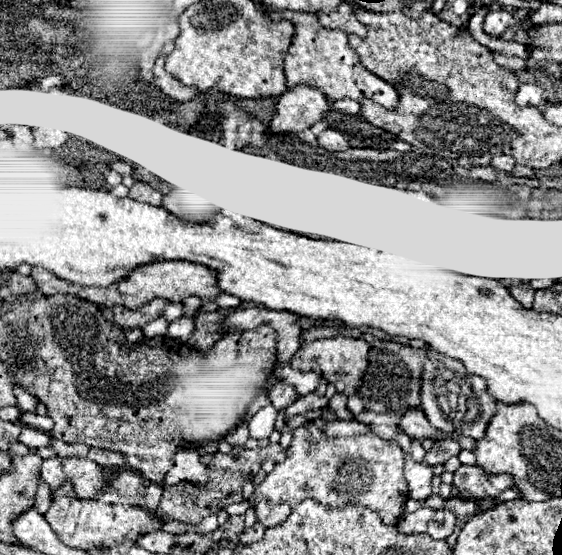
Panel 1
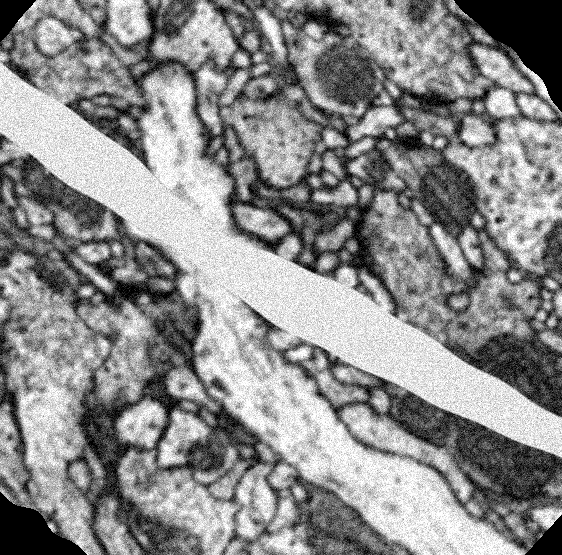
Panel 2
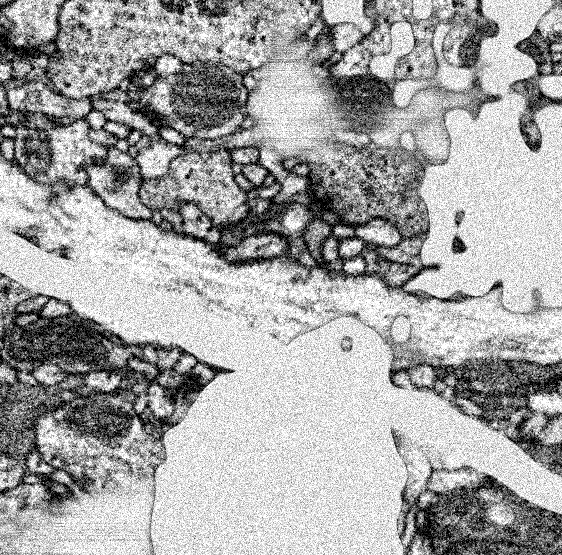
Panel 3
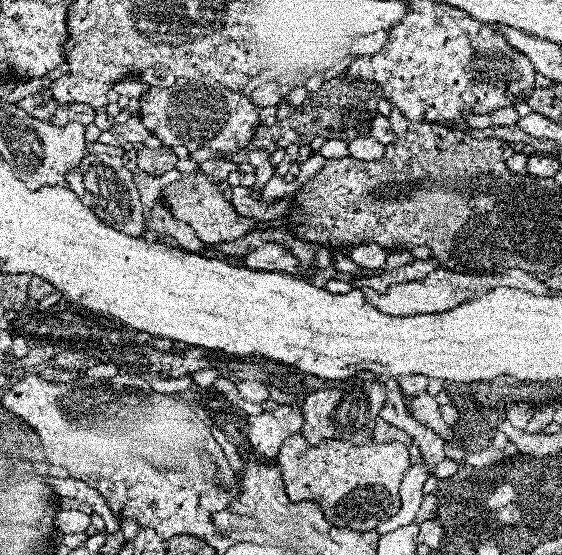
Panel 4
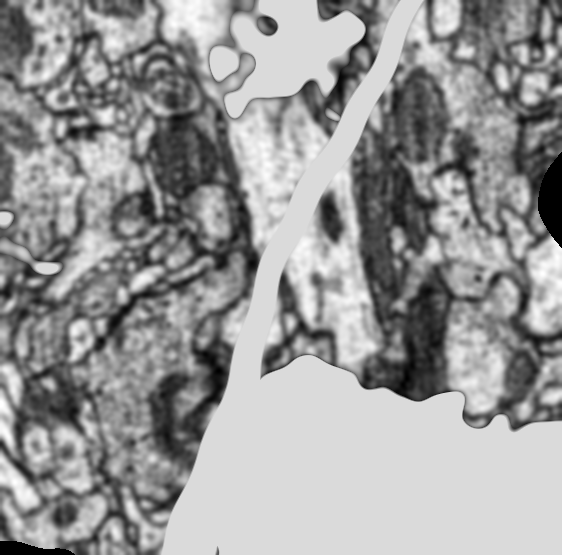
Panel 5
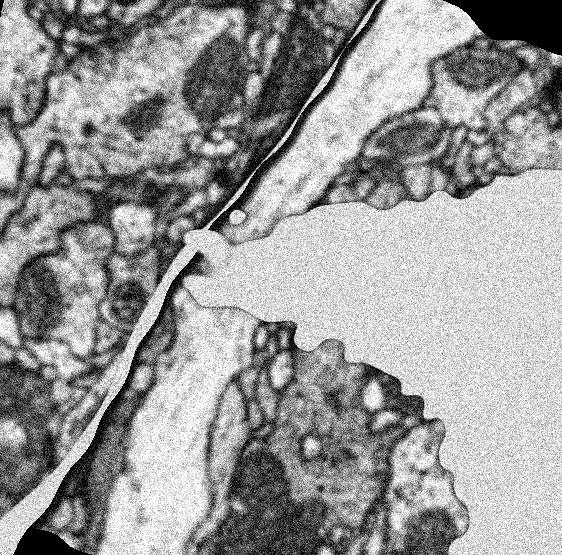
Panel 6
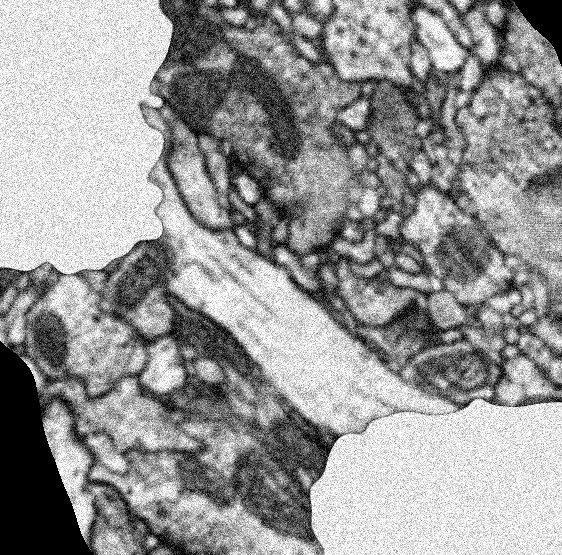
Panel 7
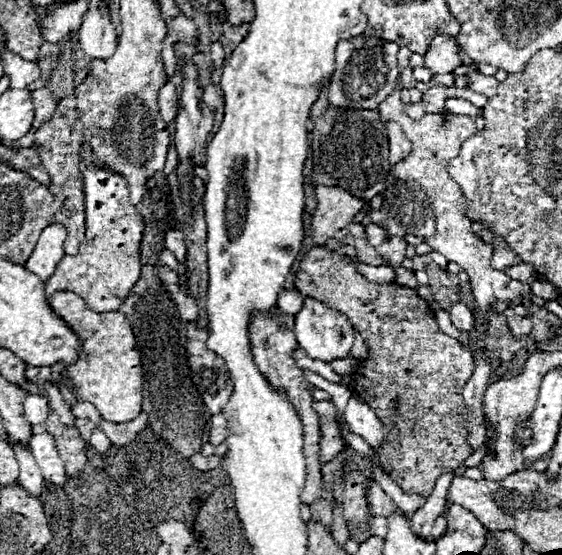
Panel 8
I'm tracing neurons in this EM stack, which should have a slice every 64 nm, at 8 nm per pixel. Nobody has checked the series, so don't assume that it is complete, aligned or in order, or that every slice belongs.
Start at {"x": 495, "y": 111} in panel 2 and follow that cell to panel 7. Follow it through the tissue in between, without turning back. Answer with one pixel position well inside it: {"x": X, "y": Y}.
{"x": 447, "y": 54}

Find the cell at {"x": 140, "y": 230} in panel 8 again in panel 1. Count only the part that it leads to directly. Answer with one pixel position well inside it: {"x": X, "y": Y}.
{"x": 321, "y": 58}

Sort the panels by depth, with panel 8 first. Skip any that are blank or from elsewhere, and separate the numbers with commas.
8, 5, 1, 7, 4, 6, 3, 2

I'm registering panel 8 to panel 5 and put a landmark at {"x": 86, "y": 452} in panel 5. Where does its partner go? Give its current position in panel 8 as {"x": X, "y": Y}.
{"x": 476, "y": 440}

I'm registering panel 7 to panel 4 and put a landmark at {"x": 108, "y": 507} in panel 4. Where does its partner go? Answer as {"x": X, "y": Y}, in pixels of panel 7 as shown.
{"x": 188, "y": 550}

